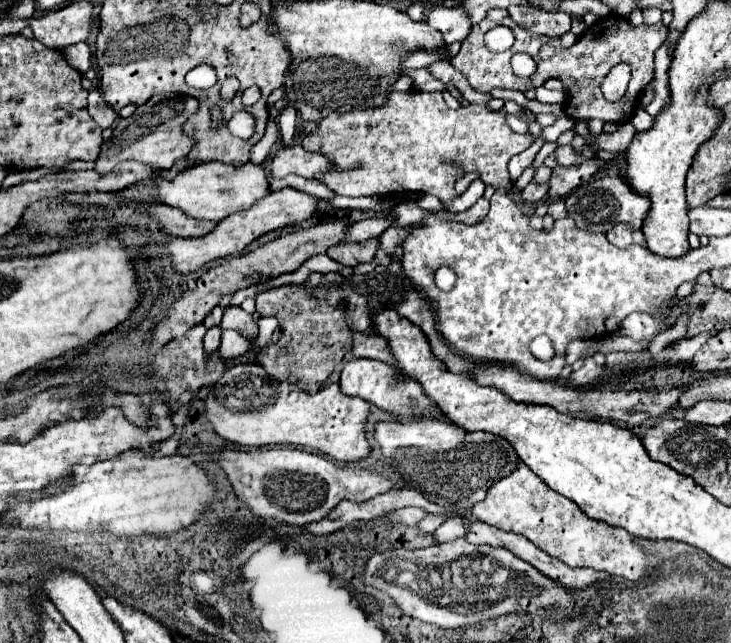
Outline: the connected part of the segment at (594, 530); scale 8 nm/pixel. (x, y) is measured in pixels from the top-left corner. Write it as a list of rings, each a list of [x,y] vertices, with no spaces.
[[[522,461],[517,464],[514,473],[490,487],[486,500],[478,502],[472,508],[470,516],[450,518],[448,522],[444,522],[442,528],[434,532],[434,538],[438,542],[464,538],[470,532],[470,520],[484,522],[504,532],[522,534],[540,550],[548,552],[550,556],[562,560],[572,568],[586,566],[628,580],[640,580],[646,572],[646,556],[624,528],[614,528],[606,522],[590,520],[572,500],[548,488]]]

